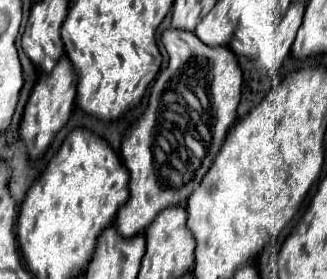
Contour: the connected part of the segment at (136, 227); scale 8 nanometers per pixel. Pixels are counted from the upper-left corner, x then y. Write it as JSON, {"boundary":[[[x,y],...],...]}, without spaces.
{"boundary":[[[175,28],[163,32],[163,44],[169,52],[169,64],[151,88],[145,114],[125,134],[121,146],[131,176],[131,198],[119,208],[115,226],[125,238],[143,234],[159,210],[185,204],[211,168],[241,100],[243,74],[227,46],[211,48],[193,32]]]}

